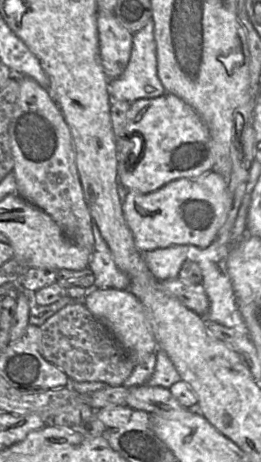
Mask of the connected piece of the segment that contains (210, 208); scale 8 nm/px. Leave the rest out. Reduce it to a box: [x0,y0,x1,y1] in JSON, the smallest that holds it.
[123,171,231,252]

